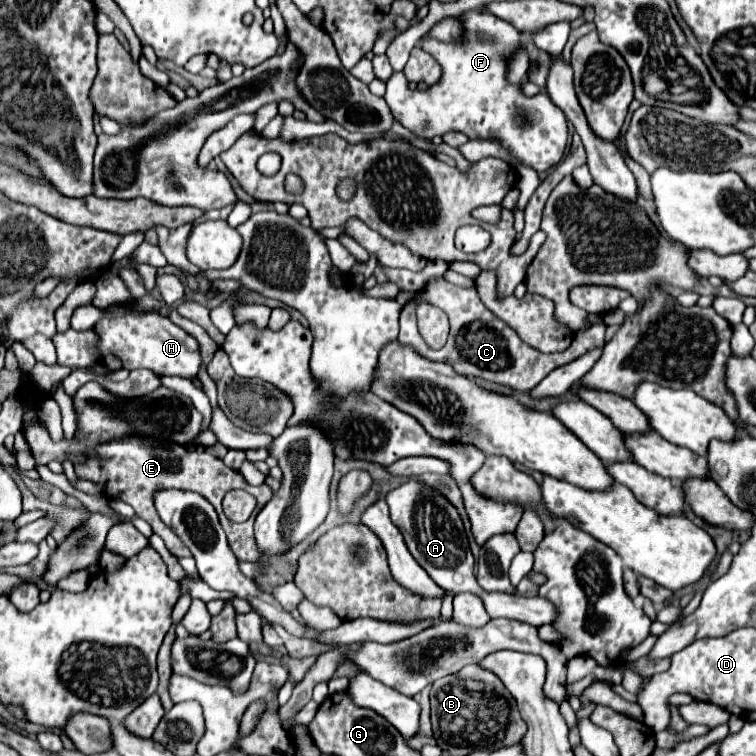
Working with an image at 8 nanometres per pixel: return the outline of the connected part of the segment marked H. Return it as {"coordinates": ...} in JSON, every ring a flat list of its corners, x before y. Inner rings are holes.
{"coordinates":[[159,310,149,312,127,312,115,318,101,318,93,330,97,332,97,354,99,362,109,370,133,370,149,368,159,376,183,376,199,378,201,372,201,354,199,342,187,334,183,328,175,326,169,318,161,316]]}

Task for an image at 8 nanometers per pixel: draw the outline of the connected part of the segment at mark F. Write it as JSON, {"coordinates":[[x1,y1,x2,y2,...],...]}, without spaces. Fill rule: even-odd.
{"coordinates":[[469,10,465,14,459,16,461,20,461,38,459,42,451,42,451,44,443,44,439,40,433,38,423,38,419,42,419,48,429,52,441,66,443,74,441,80,437,84,433,84,427,90,409,90,407,88,407,80,403,74,393,74,393,78,389,78,387,82,387,92,385,92,385,102,389,104,389,110,393,112,393,118,403,124,405,128,409,128,415,136,419,138,435,138,441,136,445,132,457,130,463,132,469,140,473,138,485,138,485,140,495,140,499,142,503,148,509,150,511,156,515,156,521,166,525,168,533,168,535,172,547,172,553,166,559,164,559,160,565,154,565,146,567,146,567,118,561,112,561,108,557,108,549,96,545,92,539,92,537,96,525,96,523,88,517,84,511,84,507,80,507,72,509,72,509,60,511,56,525,46,525,38,523,32,517,32,517,28,513,28,509,22,489,14,489,12,479,12,479,10]]}

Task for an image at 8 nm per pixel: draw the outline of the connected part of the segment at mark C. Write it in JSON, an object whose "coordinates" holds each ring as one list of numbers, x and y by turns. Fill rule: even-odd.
{"coordinates":[[429,278,425,286,419,290,417,298,412,303,407,304,400,313,399,317,399,342,411,345,421,356,433,362,445,362,455,368,457,374,461,376,473,376,473,378,483,378,495,384,509,386,513,390,531,390,535,388,553,368,563,366,579,358,581,354,593,350,595,346,605,344,605,324,595,324,589,326,587,330,579,332,571,346,561,352,561,354,543,354,529,344,525,344,519,334,499,320,481,300,475,288,463,288,457,284,449,284,443,278],[425,300,429,304,435,304,443,312,447,312,451,320,451,334,447,344,441,350,430,350,428,346,422,344,422,337,418,330,416,319,416,302]]}

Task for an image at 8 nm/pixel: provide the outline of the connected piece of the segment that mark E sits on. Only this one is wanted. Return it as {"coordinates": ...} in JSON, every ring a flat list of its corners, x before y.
{"coordinates":[[125,436,125,440,119,440,119,442,115,440,115,444,109,444,107,452,103,452,103,454,89,454,85,458,85,462,75,464,75,474,81,480,91,480,95,484,101,484,105,488,105,496,109,500,119,498,125,504,129,504,135,510,135,514,139,518,143,518,145,522,149,522,153,532,159,534,165,540,167,550,173,556,191,556,191,552,185,548,185,544,175,534,171,534,171,530,157,516,155,506,153,506,153,492,165,490,165,488,189,488,189,490,197,488,197,492,203,494,203,498,207,498,215,506,215,510,219,514,219,522,221,522,223,530,227,532,227,540,229,540,231,550,235,552,237,558,243,558,243,550,249,550,249,546,255,546,253,520,255,520,257,512,253,512,247,522,235,524,235,522,229,522,229,518,225,518,225,514,221,510,221,500,223,500,223,496,229,490,241,488,241,490,249,492,251,496,255,496,257,508,261,508,273,496,273,490,267,484,249,486,239,472,227,468,219,458,207,456,207,454,203,454,203,456,205,458,201,458,201,454,197,454,197,452,189,452,183,446,157,444,157,442,149,440,149,438]]}

